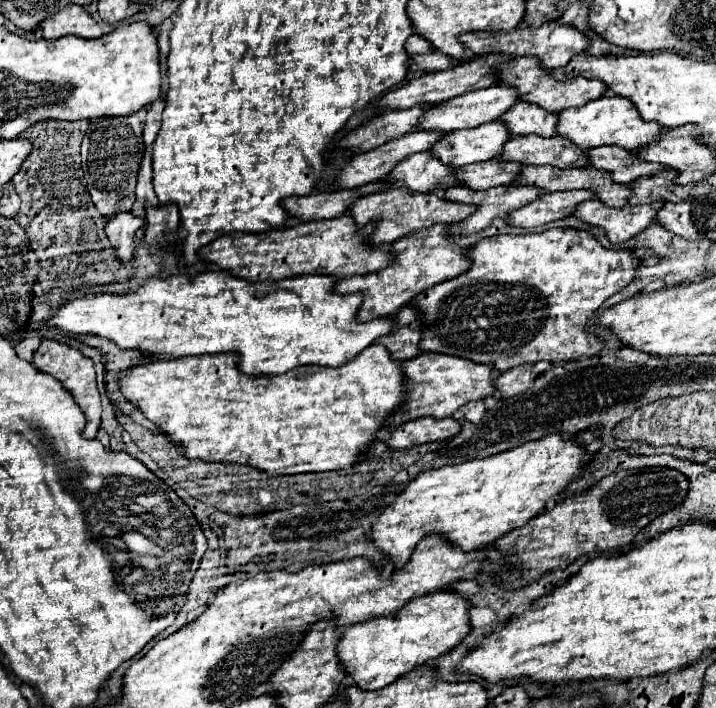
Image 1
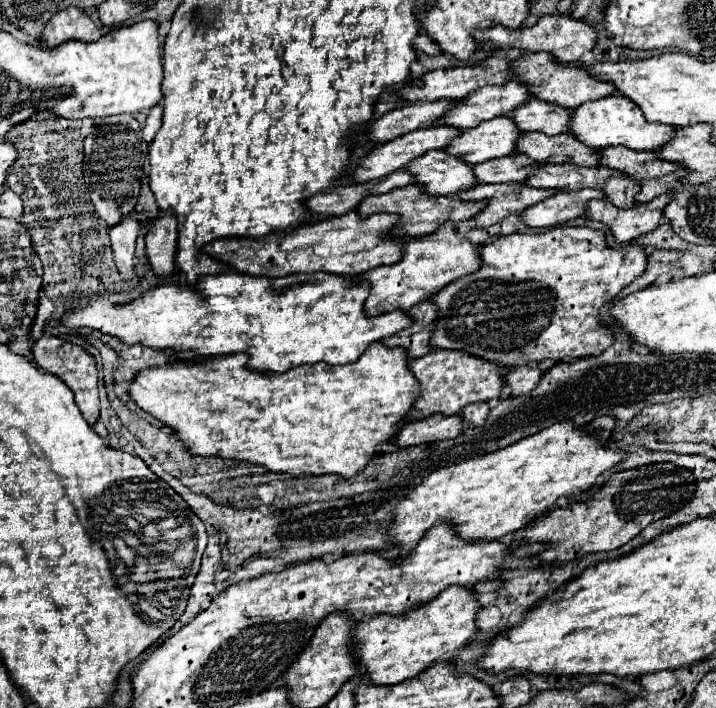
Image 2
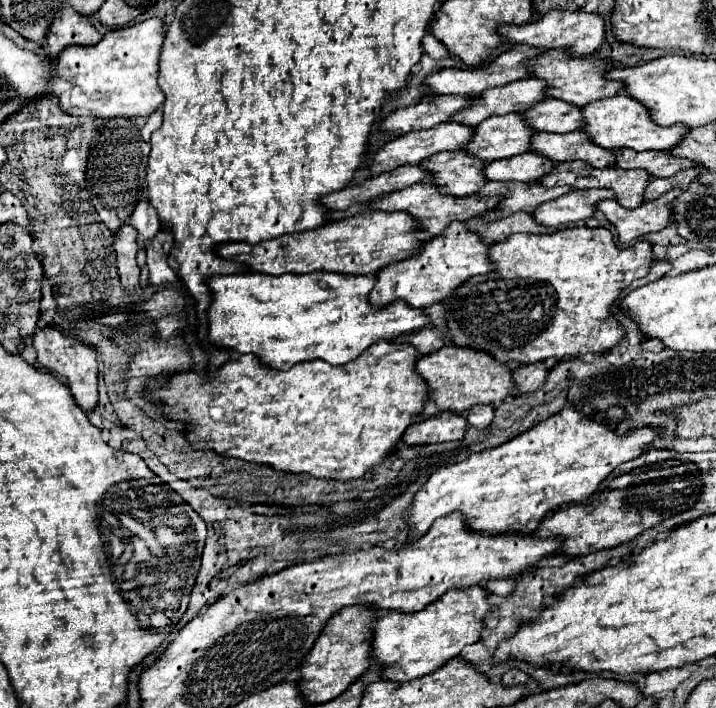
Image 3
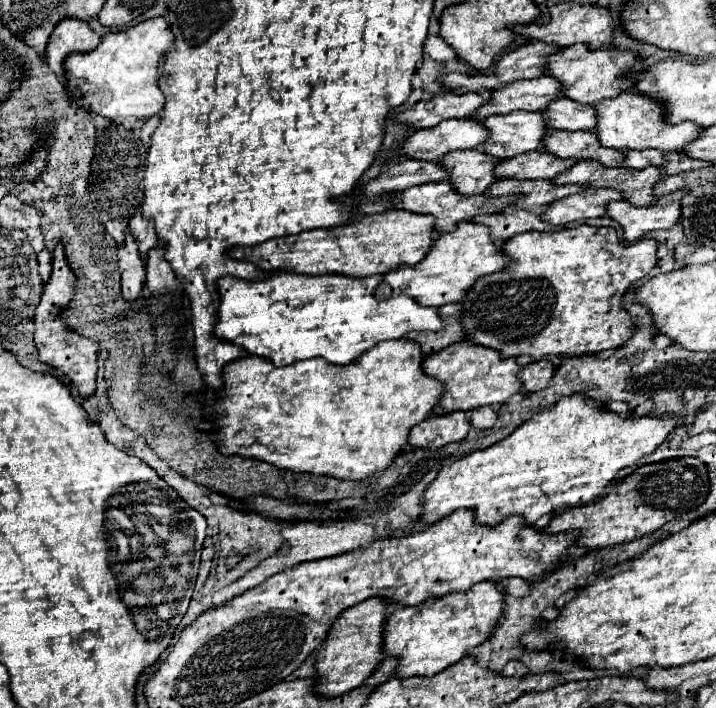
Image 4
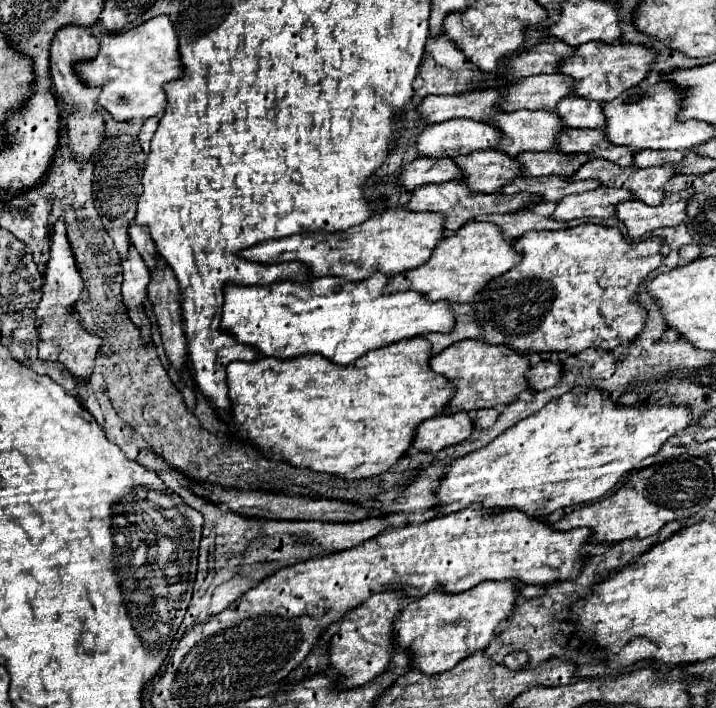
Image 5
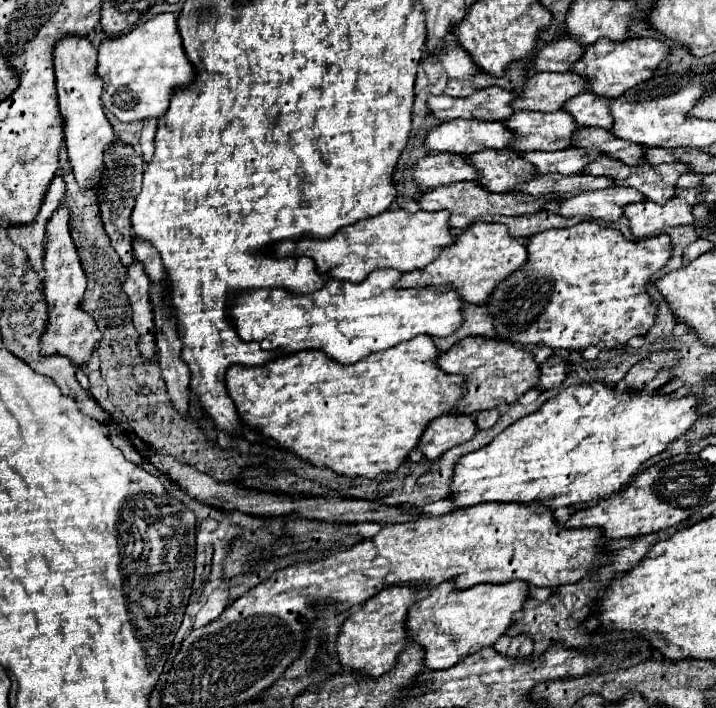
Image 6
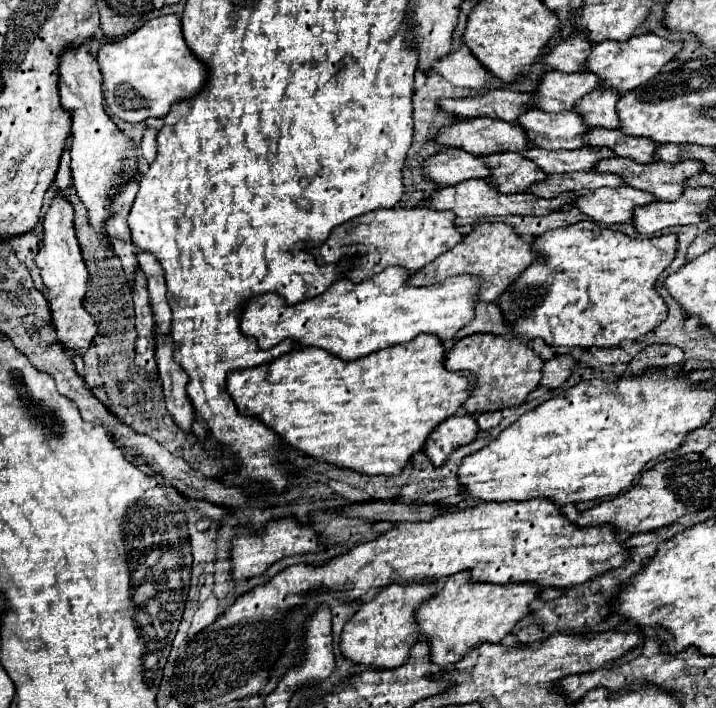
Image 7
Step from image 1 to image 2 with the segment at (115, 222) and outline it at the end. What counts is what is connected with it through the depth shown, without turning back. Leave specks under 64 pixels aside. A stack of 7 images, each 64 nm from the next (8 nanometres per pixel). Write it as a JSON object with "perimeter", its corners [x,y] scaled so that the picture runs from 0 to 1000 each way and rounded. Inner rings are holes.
{"perimeter":[[[170,308],[165,316],[154,319],[154,342],[159,353],[159,370],[170,387],[170,393],[184,393],[187,384],[187,347],[196,325],[196,314],[190,308]]]}

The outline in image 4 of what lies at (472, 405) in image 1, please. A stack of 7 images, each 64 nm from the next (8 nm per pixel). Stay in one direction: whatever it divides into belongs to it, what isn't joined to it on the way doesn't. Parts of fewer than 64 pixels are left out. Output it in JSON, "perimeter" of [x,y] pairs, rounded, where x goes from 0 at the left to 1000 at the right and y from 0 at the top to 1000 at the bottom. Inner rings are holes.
{"perimeter":[[[673,573],[656,582],[656,599],[668,607],[687,605],[690,596],[693,596],[693,579],[687,573]]]}

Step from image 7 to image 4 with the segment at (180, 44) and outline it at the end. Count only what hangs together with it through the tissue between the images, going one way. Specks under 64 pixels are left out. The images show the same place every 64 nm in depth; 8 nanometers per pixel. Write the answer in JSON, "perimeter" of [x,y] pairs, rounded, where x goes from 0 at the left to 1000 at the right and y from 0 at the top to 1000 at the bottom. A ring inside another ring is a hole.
{"perimeter":[[[209,25],[204,31],[196,31],[184,40],[168,42],[168,45],[151,45],[142,51],[142,59],[134,71],[126,73],[98,73],[89,85],[89,102],[92,102],[92,127],[95,141],[101,141],[101,150],[115,153],[120,158],[134,158],[151,169],[173,169],[173,167],[196,167],[204,169],[226,155],[226,133],[221,124],[221,85],[223,79],[240,68],[240,45],[235,31],[223,25]]]}

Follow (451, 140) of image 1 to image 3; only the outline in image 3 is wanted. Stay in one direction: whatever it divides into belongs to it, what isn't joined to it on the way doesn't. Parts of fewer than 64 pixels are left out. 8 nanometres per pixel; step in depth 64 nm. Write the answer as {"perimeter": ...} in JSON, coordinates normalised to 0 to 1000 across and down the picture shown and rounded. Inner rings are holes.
{"perimeter":[[[726,161],[684,164],[665,178],[659,198],[645,212],[676,229],[701,226],[735,215],[743,186]]]}

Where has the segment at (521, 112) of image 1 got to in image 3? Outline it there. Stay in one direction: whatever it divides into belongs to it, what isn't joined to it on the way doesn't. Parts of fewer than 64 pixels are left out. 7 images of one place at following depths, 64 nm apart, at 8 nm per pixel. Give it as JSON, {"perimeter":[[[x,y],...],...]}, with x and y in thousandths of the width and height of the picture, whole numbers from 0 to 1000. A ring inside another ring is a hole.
{"perimeter":[[[754,141],[754,147],[746,147],[735,158],[729,158],[735,175],[740,181],[757,184],[757,186],[774,186],[774,189],[791,189],[810,184],[810,153],[793,150],[793,144],[785,141]]]}

